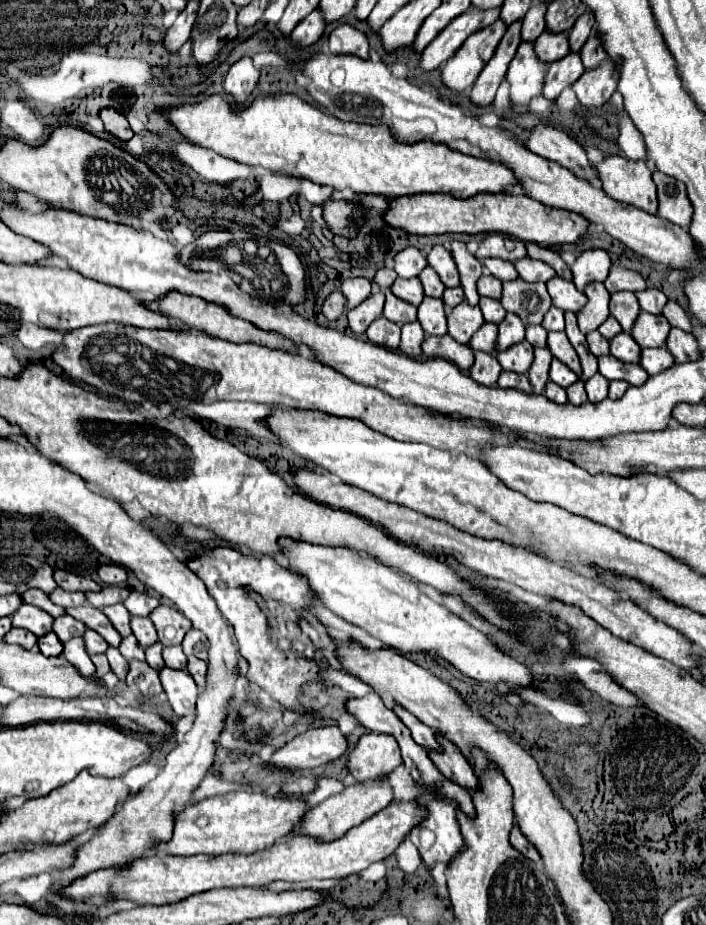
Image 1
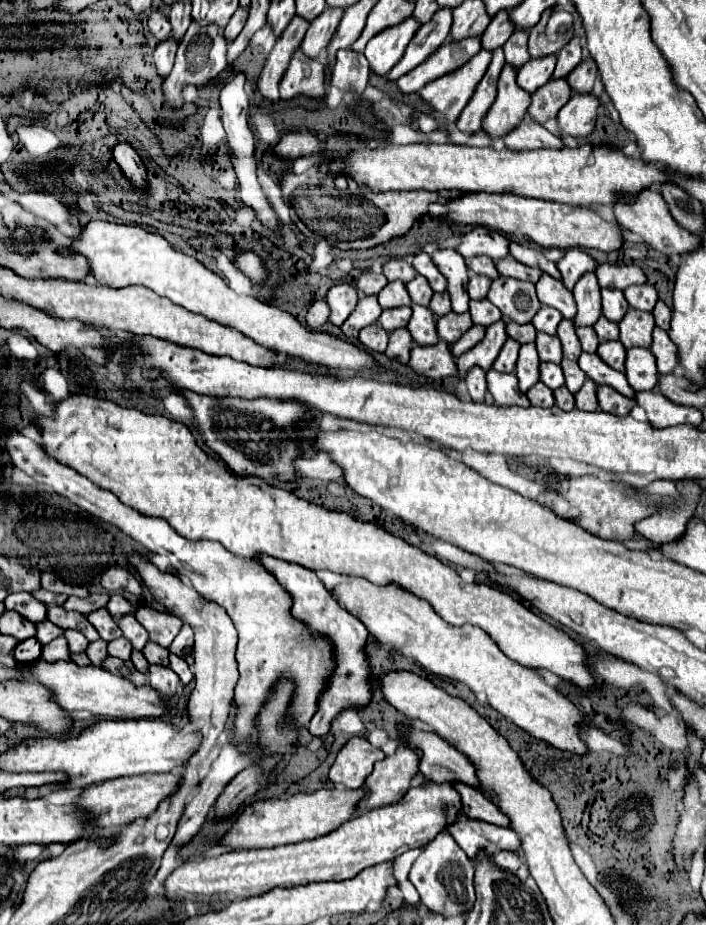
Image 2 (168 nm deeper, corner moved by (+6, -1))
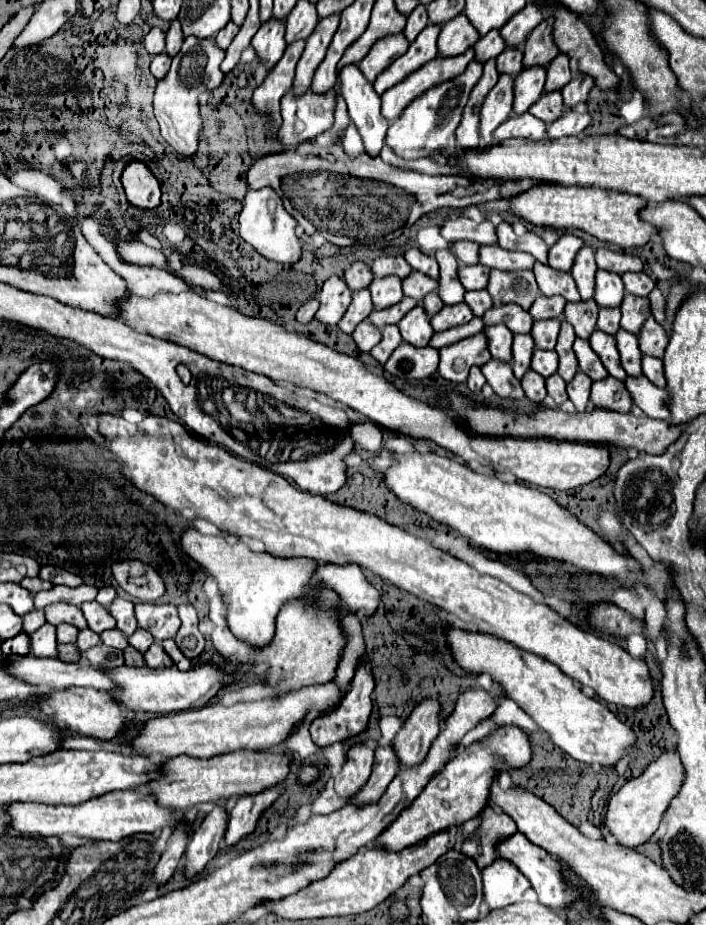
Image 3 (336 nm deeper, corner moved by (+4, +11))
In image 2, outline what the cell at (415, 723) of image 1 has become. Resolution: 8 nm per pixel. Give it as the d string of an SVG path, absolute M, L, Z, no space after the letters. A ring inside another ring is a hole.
M400 727L400 729L410 731L408 743L414 743L414 747L422 751L420 773L428 781L442 783L442 779L450 779L450 781L464 783L484 793L482 783L476 775L476 767L464 753L460 753L450 743L446 743L440 735L424 733L414 727Z

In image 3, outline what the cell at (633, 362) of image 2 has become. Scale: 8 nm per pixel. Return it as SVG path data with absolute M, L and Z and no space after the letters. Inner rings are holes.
M620 329L616 333L616 341L618 341L618 351L620 351L620 357L622 357L624 371L632 377L640 377L642 375L642 367L640 367L642 351L640 351L636 335Z

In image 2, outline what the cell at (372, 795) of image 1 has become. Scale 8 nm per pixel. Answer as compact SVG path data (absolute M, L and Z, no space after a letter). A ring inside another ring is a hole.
M402 741L394 755L386 755L382 761L374 765L372 775L366 779L364 787L370 791L366 799L362 799L360 809L384 807L390 803L398 803L410 789L412 777L418 773L420 751Z

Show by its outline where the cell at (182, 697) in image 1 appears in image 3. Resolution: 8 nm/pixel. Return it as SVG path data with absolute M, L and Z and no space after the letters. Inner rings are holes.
M154 643L154 645L144 653L144 659L146 659L146 665L148 665L148 667L152 667L152 669L174 665L174 663L172 663L172 659L168 657L168 653L162 649L162 645L160 645L160 643Z

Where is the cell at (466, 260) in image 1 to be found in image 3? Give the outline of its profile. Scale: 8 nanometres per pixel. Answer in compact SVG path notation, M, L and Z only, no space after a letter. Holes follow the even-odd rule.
M450 249L436 251L436 261L440 263L440 287L438 293L446 305L456 305L464 301L464 287L458 279L458 261Z

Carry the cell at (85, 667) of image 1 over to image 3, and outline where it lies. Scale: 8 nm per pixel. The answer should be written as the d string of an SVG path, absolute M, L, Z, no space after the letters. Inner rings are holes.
M46 623L36 633L30 635L30 655L38 657L56 657L58 643L56 643L56 627Z

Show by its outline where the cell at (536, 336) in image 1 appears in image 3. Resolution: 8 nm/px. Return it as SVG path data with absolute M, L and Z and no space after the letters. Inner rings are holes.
M512 303L508 305L502 305L502 307L492 307L490 311L484 313L484 325L500 325L504 323L512 333L530 333L532 329L532 315L522 309L522 307L516 307Z

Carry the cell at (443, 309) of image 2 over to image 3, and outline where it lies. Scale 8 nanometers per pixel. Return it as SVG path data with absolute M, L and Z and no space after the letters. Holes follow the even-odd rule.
M434 291L434 293L428 293L428 295L424 297L422 305L424 305L426 313L432 317L432 315L436 315L436 313L442 309L444 303L440 303L440 295L438 295L438 291Z

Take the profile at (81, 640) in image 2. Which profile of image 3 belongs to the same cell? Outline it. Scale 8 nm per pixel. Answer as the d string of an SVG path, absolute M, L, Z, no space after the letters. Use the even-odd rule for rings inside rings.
M62 623L62 625L56 627L58 643L74 643L76 641L76 635L78 635L78 629L72 627L70 623Z

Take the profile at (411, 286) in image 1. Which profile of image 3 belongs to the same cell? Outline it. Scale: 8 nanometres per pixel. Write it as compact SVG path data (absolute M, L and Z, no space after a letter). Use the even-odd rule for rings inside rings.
M390 275L384 279L374 279L370 283L370 293L374 301L374 309L386 309L394 303L400 303L404 293L402 293L402 279L398 275Z

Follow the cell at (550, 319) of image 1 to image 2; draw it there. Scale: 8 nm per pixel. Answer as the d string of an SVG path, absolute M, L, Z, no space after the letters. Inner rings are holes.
M542 305L540 311L532 319L532 325L536 327L536 331L542 331L542 333L548 333L548 335L556 335L556 327L558 327L560 321L562 321L562 313L560 311L556 311L554 307Z

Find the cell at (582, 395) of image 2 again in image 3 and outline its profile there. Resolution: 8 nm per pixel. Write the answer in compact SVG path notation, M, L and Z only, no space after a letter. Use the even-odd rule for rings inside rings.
M578 371L576 377L568 383L568 397L574 403L576 411L584 411L584 407L588 405L590 387L592 387L592 379L588 379L588 375L584 375L582 371Z

